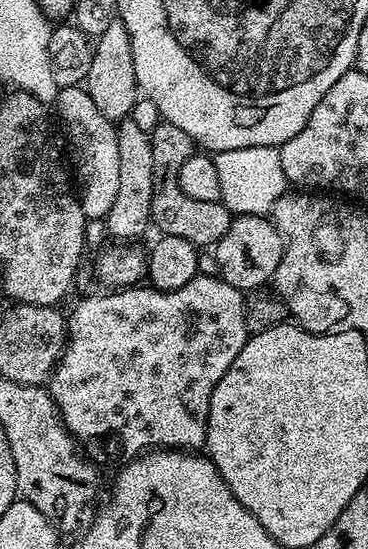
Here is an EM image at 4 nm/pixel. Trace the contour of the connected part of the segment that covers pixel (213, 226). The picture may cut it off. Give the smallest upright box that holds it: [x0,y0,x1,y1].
[149,120,232,247]

